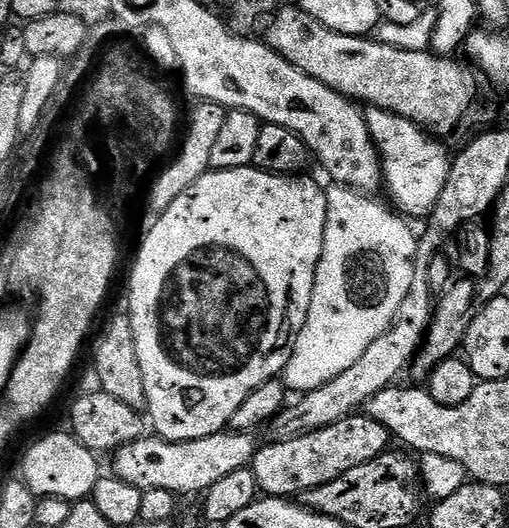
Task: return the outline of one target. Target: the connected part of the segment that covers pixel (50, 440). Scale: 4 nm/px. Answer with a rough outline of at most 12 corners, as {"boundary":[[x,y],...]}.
{"boundary":[[70,432],[51,433],[23,457],[38,498],[88,498],[98,456]]}

